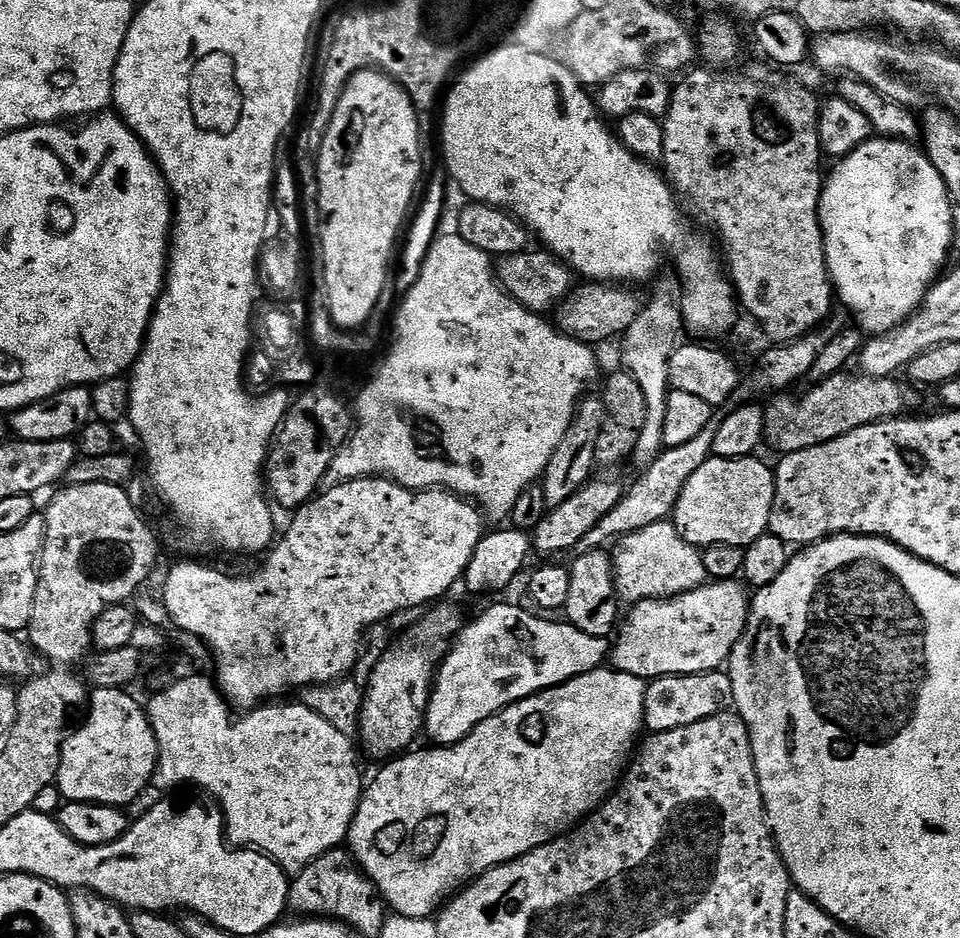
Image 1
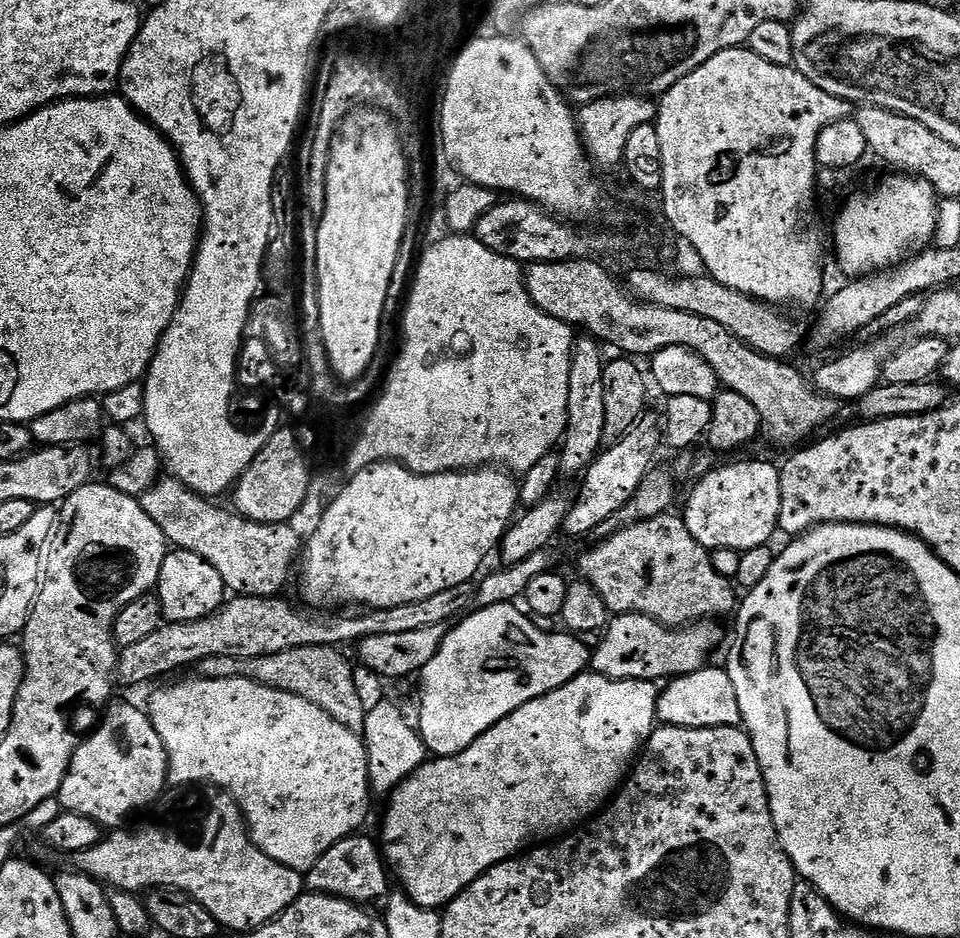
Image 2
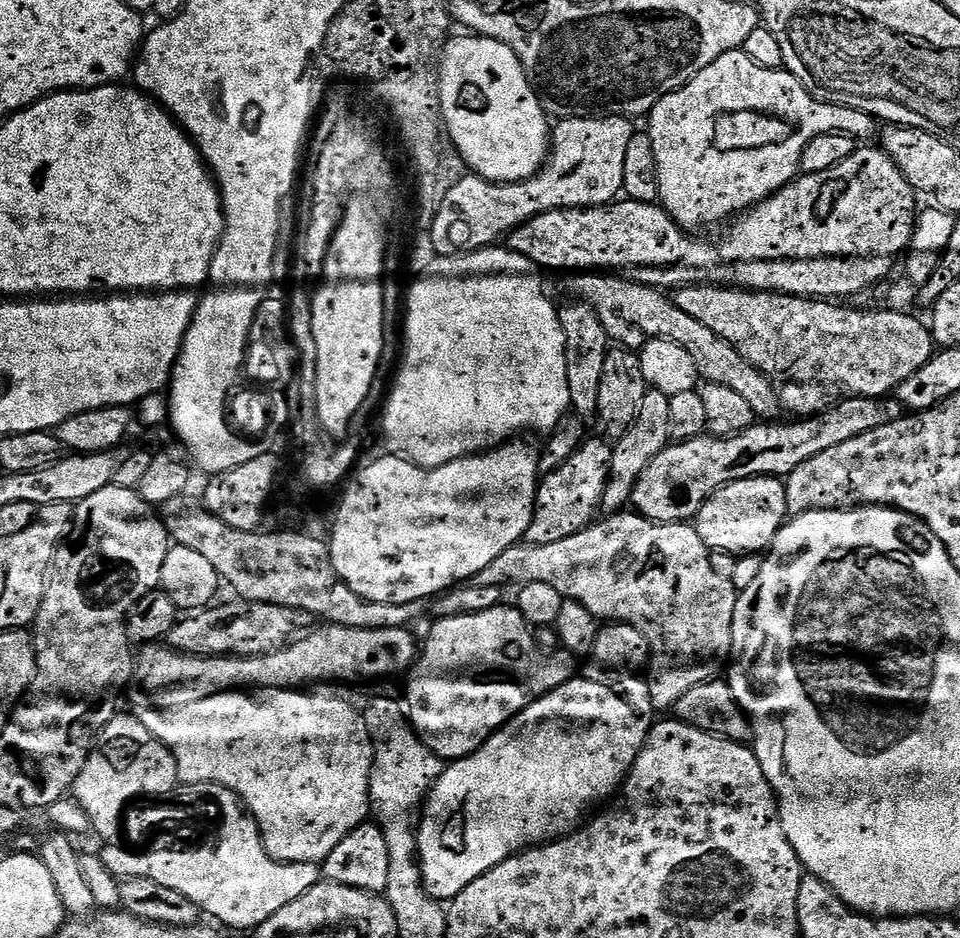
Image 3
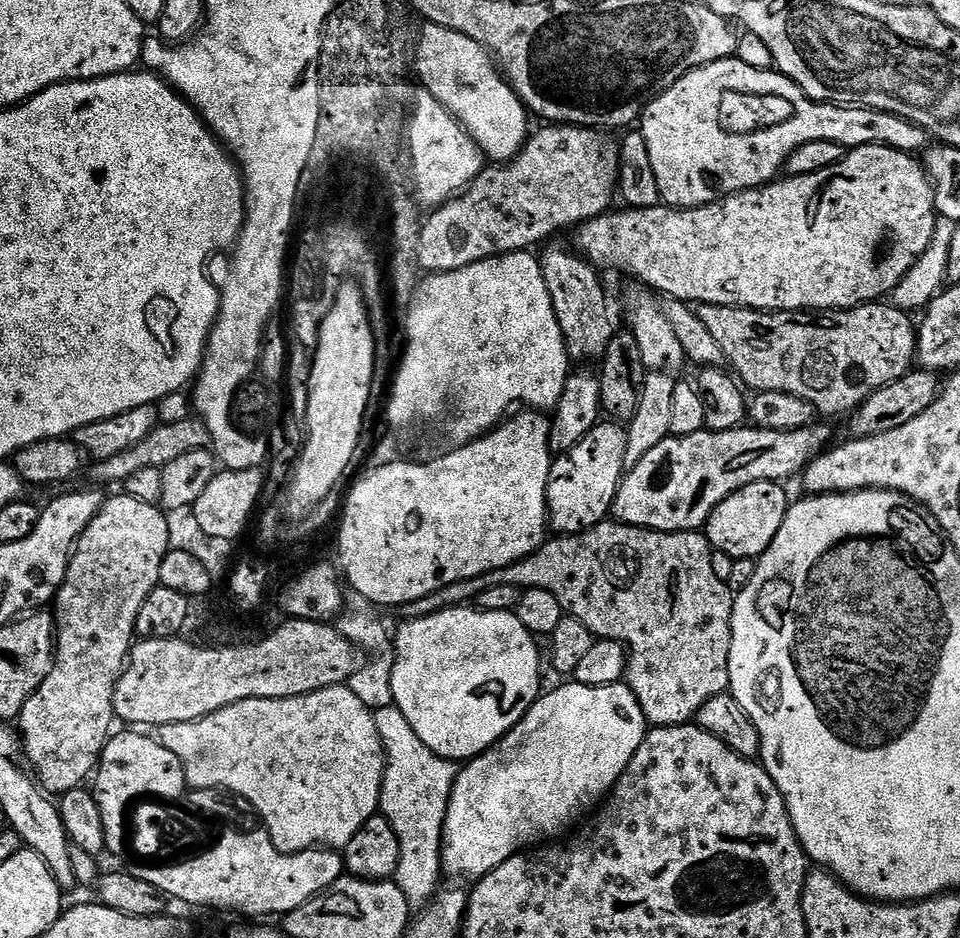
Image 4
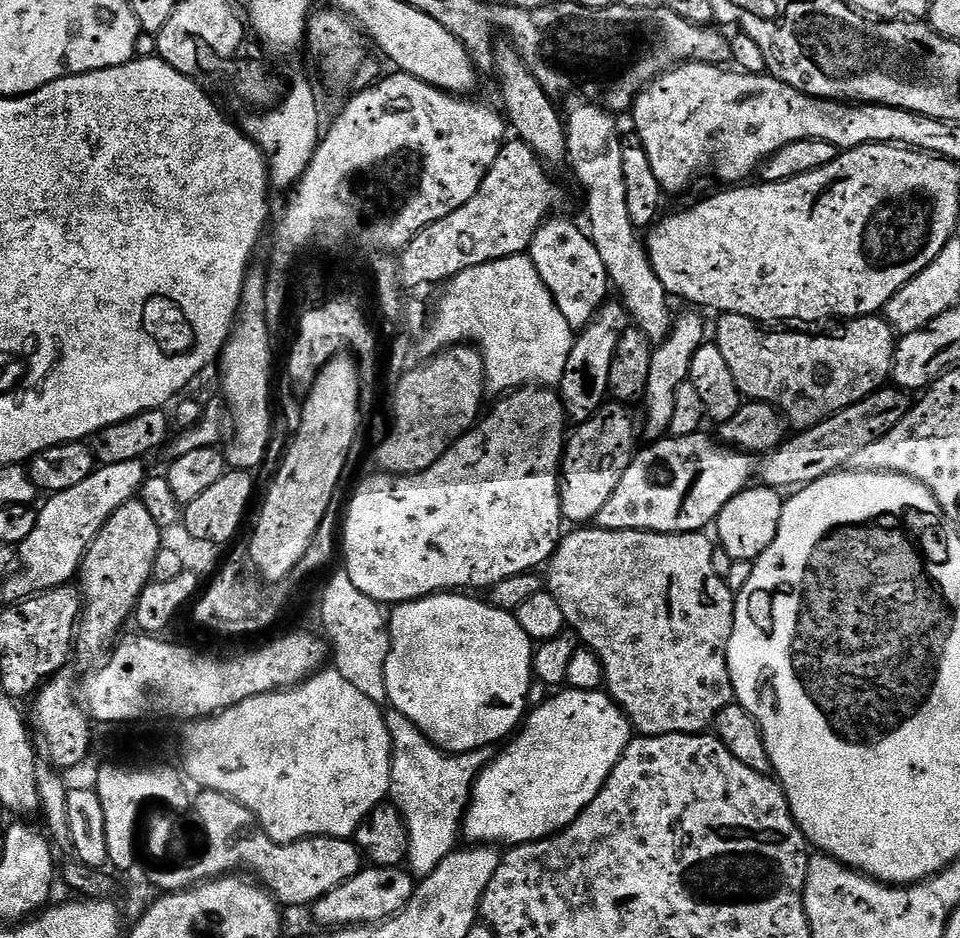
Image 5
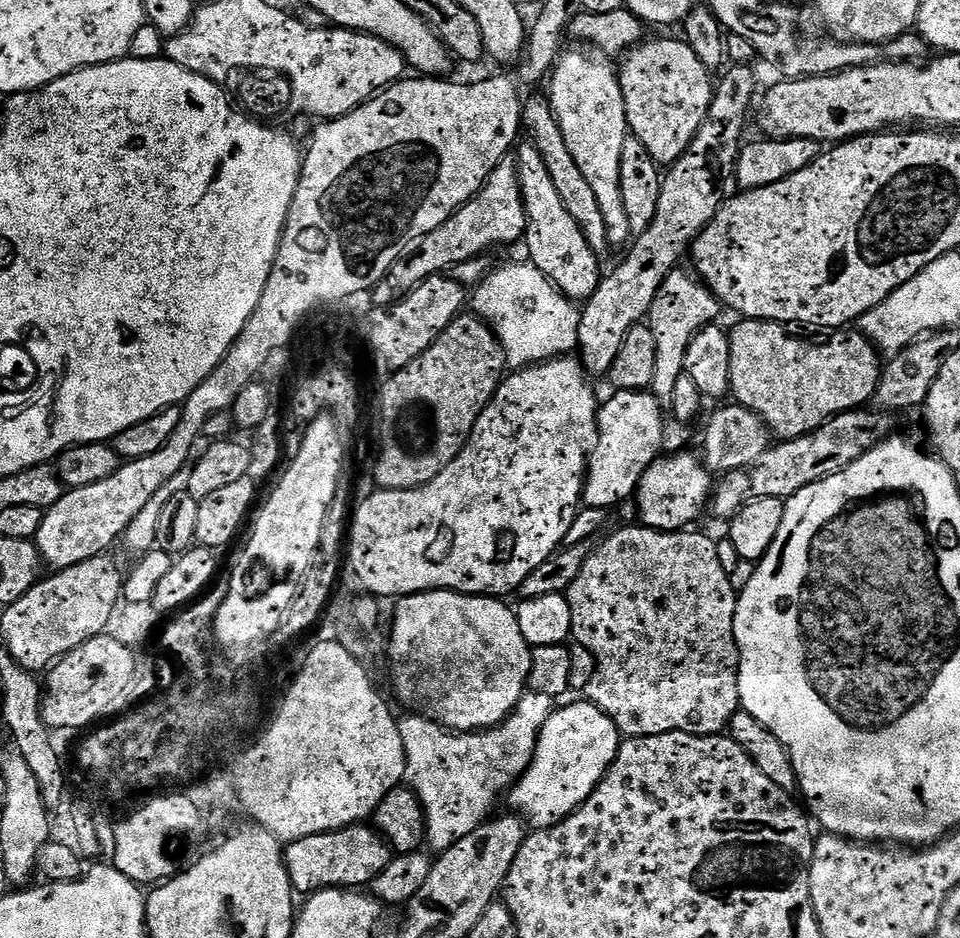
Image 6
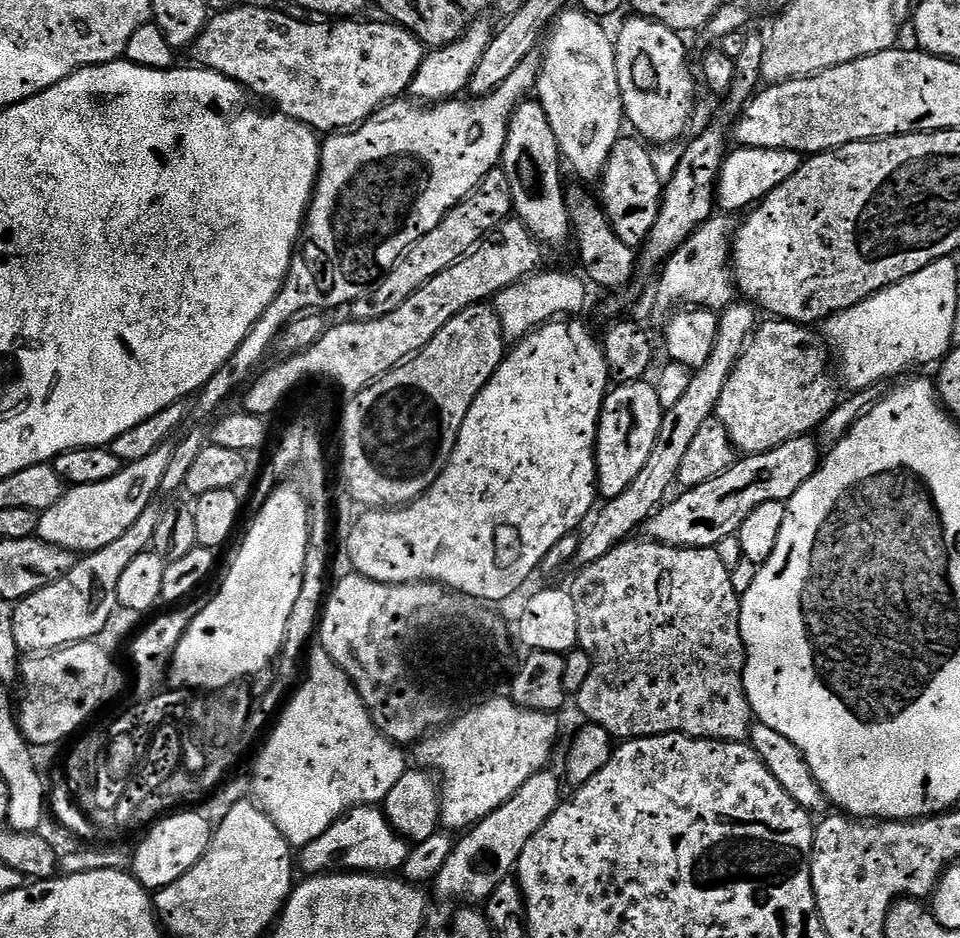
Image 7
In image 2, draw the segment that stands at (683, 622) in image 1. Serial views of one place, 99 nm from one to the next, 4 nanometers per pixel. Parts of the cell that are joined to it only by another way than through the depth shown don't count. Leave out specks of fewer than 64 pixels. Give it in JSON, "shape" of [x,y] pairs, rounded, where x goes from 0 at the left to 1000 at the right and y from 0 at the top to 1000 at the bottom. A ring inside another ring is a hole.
{"shape":[[[669,654],[639,656],[633,662],[633,668],[624,679],[625,688],[616,696],[616,715],[641,725],[677,725],[680,727],[692,727],[701,721],[714,721],[720,716],[726,716],[728,712],[739,707],[738,698],[745,693],[746,686],[750,682],[750,670],[744,664],[746,663],[722,664],[720,667],[705,672],[703,668],[688,665],[679,658],[670,657]]]}

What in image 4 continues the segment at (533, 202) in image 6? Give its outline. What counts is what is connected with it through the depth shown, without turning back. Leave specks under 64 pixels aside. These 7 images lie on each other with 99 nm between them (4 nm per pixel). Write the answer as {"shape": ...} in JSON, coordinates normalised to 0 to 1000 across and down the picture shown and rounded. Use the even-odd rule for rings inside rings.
{"shape":[[[593,264],[568,267],[567,273],[561,274],[565,296],[569,296],[573,322],[577,322],[577,335],[581,339],[581,348],[585,348],[593,381],[597,385],[608,384],[611,380],[625,382],[640,357],[638,341],[633,338],[633,316],[625,300],[626,291],[603,268]]]}

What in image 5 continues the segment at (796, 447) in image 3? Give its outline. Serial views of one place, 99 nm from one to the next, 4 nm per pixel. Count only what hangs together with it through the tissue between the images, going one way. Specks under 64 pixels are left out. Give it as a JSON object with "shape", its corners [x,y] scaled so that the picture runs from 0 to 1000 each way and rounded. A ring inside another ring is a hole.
{"shape":[[[732,459],[722,465],[697,464],[676,472],[676,478],[668,477],[635,535],[623,544],[620,562],[631,566],[709,568],[733,567],[745,560],[752,539],[784,515],[790,490],[786,485],[733,464]]]}

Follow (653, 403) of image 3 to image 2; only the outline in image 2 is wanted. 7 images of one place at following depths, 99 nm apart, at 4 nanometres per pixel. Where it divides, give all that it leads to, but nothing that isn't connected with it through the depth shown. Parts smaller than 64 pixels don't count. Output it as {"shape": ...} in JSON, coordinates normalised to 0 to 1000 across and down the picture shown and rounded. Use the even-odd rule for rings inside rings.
{"shape":[[[672,441],[647,469],[634,472],[614,495],[613,502],[603,513],[604,526],[600,533],[598,529],[588,553],[586,566],[596,571],[616,572],[621,562],[642,550],[660,531],[665,518],[684,494],[683,485],[686,482],[690,482],[689,445]]]}

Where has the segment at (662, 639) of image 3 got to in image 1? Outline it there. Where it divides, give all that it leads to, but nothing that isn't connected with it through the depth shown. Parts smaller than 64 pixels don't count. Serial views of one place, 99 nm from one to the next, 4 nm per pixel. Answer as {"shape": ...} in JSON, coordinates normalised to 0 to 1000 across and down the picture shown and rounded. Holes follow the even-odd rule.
{"shape":[[[698,554],[683,557],[643,577],[638,588],[643,636],[654,644],[670,640],[700,639],[721,631],[739,617],[732,590],[715,578]]]}

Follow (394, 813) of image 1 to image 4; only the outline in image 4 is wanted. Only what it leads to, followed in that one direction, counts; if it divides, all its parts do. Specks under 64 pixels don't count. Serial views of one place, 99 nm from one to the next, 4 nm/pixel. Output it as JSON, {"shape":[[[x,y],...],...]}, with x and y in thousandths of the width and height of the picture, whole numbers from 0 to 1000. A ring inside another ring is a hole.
{"shape":[[[588,727],[576,738],[568,737],[516,795],[476,822],[460,889],[461,929],[471,934],[499,936],[543,906],[578,897],[575,894],[585,890],[607,868],[608,861],[624,858],[636,845],[676,779],[675,767],[653,728],[610,731]]]}

